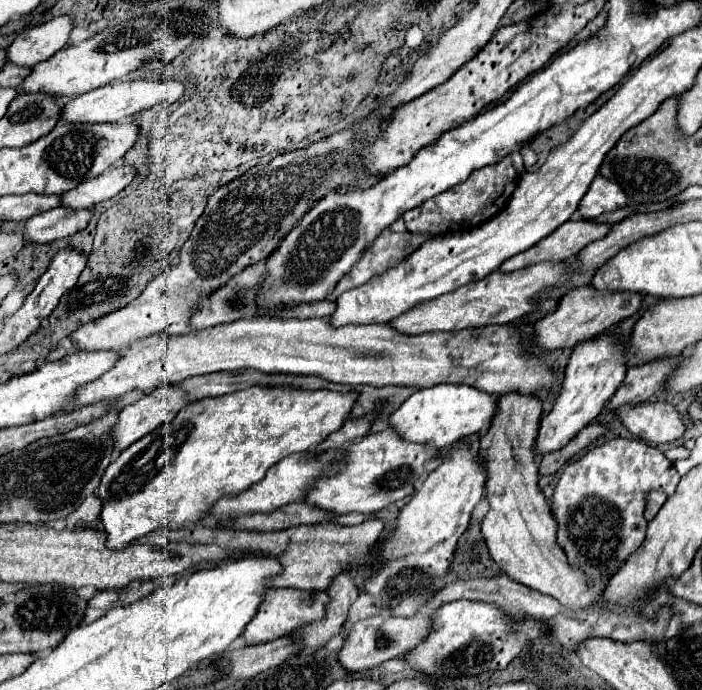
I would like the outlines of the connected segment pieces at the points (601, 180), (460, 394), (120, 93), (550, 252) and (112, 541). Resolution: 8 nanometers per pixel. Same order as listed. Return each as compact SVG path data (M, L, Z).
M596 175L588 193L582 197L578 211L584 219L594 219L602 213L618 211L628 205L626 193L614 181L608 181L602 175Z
M442 383L442 385L428 387L428 389L420 389L414 395L410 395L388 417L388 423L408 441L444 449L468 435L474 435L474 433L484 435L496 415L496 409L498 409L498 399L490 393L484 393L468 385Z
M172 79L164 81L118 81L114 85L98 87L84 95L78 95L66 101L60 109L60 121L68 123L120 123L130 121L132 115L140 109L152 107L156 103L174 103L184 93L184 85Z
M566 221L556 229L556 233L550 233L540 241L540 245L532 245L532 249L526 249L524 253L518 253L516 257L510 257L500 265L500 271L516 271L520 267L540 263L540 261L562 261L568 257L578 255L588 243L606 237L610 231L610 225L590 223L590 221Z
M248 387L224 397L204 397L190 401L172 421L156 427L140 441L124 449L102 475L98 495L102 499L102 525L108 533L106 545L122 549L134 539L158 529L178 529L188 521L200 521L202 513L226 493L240 493L264 479L266 471L292 453L314 449L332 431L348 419L356 393L338 393L330 389L268 389Z

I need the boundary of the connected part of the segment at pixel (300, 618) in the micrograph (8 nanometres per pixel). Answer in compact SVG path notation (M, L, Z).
M268 589L268 593L264 595L264 601L260 603L260 609L256 611L256 617L252 617L252 621L246 625L242 639L246 641L246 645L258 645L258 643L266 643L266 641L284 637L292 629L324 617L324 605L326 603L328 603L328 597L324 591Z

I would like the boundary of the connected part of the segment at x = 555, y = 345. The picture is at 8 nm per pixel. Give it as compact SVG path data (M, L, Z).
M592 285L570 289L568 295L564 295L558 301L558 307L554 309L554 313L550 313L548 317L542 317L534 325L536 343L542 349L564 349L564 347L572 349L578 341L594 337L604 329L612 327L614 323L618 323L620 319L634 315L642 307L644 297L646 295L638 295L638 293L608 293L608 291L594 289Z

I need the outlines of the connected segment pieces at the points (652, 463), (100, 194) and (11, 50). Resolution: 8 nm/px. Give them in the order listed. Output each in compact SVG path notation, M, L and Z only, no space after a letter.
M606 439L602 445L590 449L584 457L566 465L554 489L552 515L558 523L558 545L564 549L570 565L582 569L588 585L616 575L626 557L630 557L642 545L648 525L644 517L644 503L648 493L662 491L670 497L676 491L678 481L680 475L674 463L658 447L652 447L640 439Z
M114 165L104 171L100 177L86 181L60 195L60 207L68 209L88 209L96 203L102 203L116 193L120 193L132 179L136 171L128 165Z
M56 17L42 25L26 29L18 33L18 37L6 49L6 61L18 67L32 69L34 65L42 63L44 59L50 59L56 51L60 51L68 41L70 31L70 17Z

